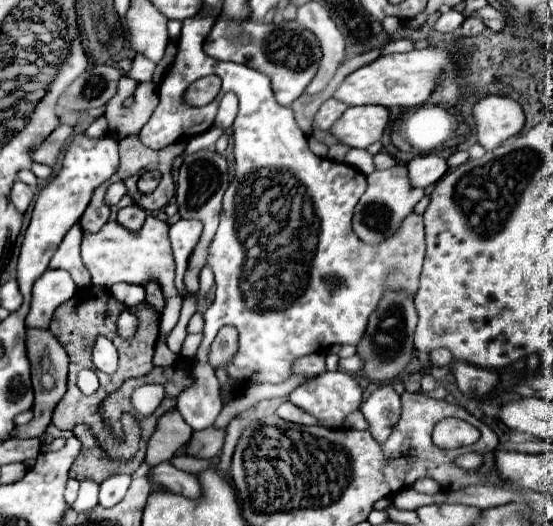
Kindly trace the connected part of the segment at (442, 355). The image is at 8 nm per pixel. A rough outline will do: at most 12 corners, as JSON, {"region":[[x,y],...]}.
{"region":[[433,349],[431,359],[437,367],[453,359],[449,349]]}

